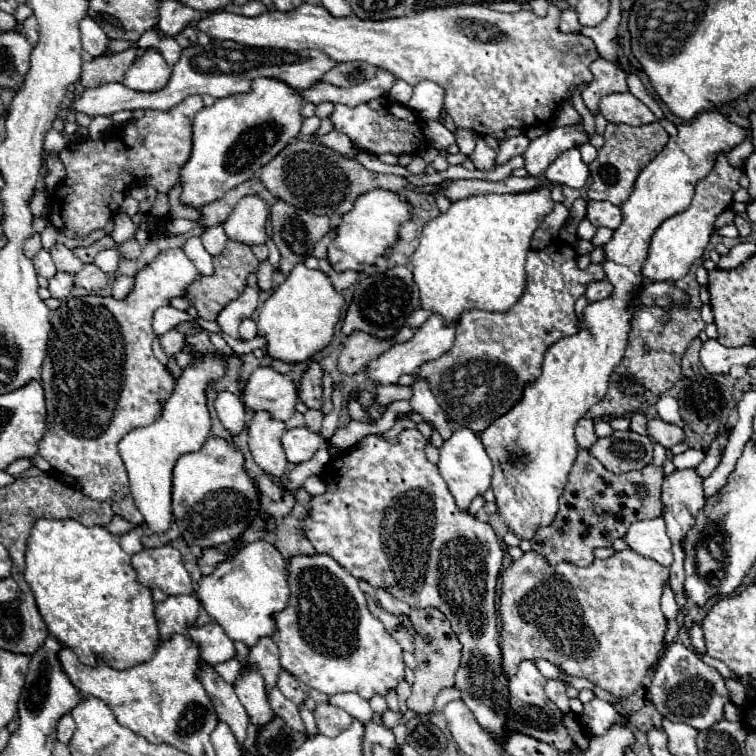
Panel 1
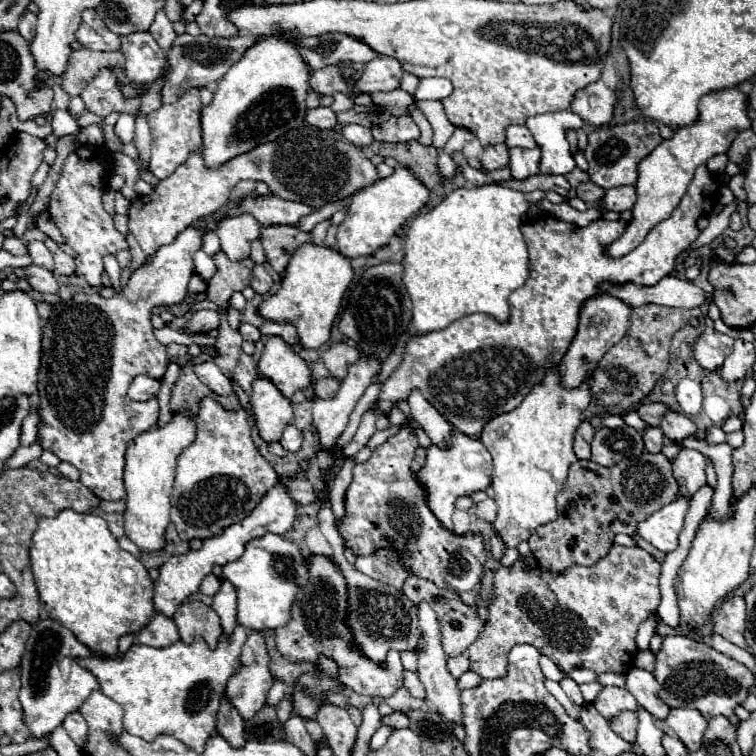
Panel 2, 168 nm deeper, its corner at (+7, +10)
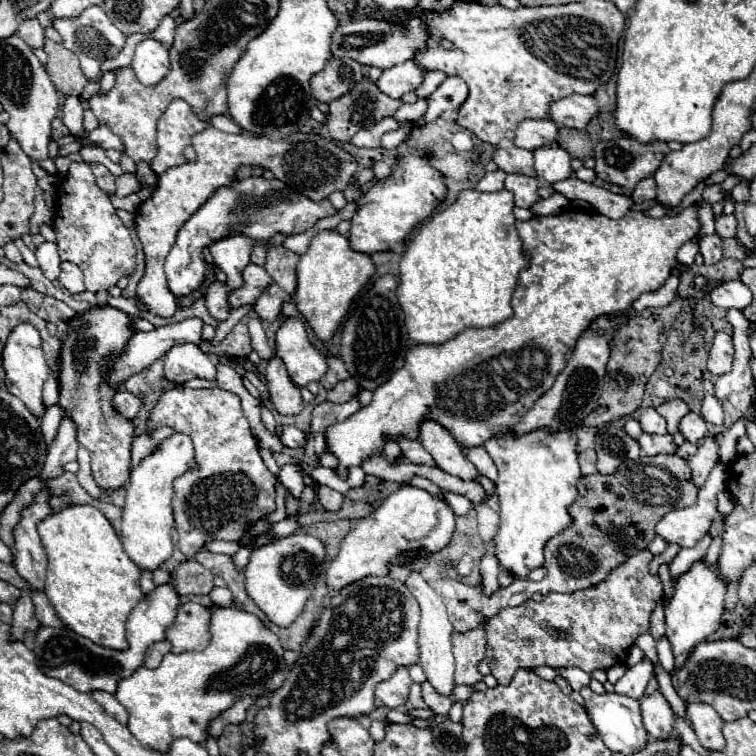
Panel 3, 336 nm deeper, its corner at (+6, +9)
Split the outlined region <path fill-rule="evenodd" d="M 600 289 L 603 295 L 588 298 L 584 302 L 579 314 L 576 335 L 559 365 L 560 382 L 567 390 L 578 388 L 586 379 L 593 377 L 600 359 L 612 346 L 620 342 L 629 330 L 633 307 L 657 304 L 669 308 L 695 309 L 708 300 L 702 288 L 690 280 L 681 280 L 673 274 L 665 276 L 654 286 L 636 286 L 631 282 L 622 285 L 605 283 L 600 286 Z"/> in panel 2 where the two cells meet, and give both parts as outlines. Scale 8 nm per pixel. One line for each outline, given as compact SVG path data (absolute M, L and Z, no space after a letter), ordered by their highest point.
M673 274L665 276L654 286L636 286L631 282L622 285L605 283L600 289L604 294L611 294L632 307L657 304L669 308L695 309L708 300L702 288Z
M607 293L588 298L584 302L579 314L576 335L559 365L560 382L563 388L573 390L580 387L586 379L593 377L600 359L612 346L620 342L629 330L632 311L632 306Z

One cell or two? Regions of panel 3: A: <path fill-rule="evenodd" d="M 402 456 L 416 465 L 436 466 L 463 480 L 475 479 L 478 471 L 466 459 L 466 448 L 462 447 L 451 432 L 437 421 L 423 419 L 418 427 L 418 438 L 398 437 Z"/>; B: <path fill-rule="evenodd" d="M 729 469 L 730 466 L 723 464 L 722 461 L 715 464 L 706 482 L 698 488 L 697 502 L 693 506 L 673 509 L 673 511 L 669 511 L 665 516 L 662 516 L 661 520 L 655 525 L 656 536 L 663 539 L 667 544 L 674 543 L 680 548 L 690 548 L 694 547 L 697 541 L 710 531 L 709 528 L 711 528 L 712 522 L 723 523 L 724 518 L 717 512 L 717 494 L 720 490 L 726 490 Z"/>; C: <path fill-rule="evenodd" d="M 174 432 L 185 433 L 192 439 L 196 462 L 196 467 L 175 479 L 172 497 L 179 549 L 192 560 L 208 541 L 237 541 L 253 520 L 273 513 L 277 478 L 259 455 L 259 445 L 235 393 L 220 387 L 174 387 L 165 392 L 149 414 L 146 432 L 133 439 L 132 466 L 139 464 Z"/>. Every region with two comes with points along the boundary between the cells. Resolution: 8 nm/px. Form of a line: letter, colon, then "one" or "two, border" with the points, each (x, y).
A: two, border (418, 438), (427, 452), (436, 465)
B: one
C: two, border (146, 431), (163, 424), (169, 426), (174, 431)

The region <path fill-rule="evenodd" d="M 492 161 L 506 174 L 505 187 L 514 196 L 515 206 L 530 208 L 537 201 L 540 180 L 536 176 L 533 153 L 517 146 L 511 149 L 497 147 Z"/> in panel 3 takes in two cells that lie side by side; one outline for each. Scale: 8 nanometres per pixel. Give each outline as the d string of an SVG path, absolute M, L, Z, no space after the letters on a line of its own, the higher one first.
M517 146L511 149L497 147L492 154L492 161L502 169L505 174L525 174L536 176L533 153Z
M506 174L504 189L513 193L515 206L530 208L539 201L539 184L538 176Z

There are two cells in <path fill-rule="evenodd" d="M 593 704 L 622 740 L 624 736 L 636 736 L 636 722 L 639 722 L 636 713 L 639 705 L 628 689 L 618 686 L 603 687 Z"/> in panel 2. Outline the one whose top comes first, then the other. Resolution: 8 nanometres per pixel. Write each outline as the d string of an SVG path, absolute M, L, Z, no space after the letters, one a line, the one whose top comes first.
M606 686L594 699L593 704L604 716L605 721L616 717L619 712L624 710L638 711L639 705L634 695L625 687Z
M624 710L619 712L616 717L608 719L608 724L612 731L614 731L622 740L624 736L636 736L636 718L637 711Z

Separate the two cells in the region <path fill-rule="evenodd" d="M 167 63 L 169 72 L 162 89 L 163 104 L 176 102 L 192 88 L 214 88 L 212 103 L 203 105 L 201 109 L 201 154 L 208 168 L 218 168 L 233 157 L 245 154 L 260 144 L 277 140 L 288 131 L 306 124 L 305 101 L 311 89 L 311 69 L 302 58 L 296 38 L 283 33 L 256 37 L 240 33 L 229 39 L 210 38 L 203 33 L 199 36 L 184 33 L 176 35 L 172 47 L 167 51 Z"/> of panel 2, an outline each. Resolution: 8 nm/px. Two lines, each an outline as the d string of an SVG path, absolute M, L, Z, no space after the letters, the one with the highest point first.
M187 33L176 35L172 47L167 51L169 72L164 79L162 89L163 104L176 102L192 88L214 88L216 83L228 72L228 69L236 64L240 57L243 57L244 52L255 42L255 36L242 33L229 39L210 38L203 33L200 33L199 36L191 36Z
M269 34L256 36L256 42L250 46L243 57L233 64L214 86L212 103L201 109L201 133L203 143L201 154L205 166L218 168L233 157L245 154L260 144L277 140L288 131L305 125L306 97L309 89L311 69L302 58L296 38L288 35Z

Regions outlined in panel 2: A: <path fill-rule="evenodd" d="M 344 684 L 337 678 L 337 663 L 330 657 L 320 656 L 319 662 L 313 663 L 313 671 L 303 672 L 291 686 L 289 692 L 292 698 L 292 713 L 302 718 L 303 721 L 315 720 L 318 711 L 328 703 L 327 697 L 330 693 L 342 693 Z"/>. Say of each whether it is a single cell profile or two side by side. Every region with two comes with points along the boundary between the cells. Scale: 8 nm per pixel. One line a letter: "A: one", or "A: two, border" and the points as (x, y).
A: one

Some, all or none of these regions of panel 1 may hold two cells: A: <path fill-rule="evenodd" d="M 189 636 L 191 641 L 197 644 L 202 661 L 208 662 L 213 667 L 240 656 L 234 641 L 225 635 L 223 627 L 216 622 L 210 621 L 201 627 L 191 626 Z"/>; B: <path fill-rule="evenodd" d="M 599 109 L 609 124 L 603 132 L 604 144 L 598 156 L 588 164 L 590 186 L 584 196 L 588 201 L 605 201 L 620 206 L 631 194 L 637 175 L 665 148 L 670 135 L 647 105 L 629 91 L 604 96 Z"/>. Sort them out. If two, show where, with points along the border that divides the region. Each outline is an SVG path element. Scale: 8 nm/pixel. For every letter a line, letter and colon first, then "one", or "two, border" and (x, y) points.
A: one
B: two, border (657, 121), (637, 126), (626, 123), (609, 123)

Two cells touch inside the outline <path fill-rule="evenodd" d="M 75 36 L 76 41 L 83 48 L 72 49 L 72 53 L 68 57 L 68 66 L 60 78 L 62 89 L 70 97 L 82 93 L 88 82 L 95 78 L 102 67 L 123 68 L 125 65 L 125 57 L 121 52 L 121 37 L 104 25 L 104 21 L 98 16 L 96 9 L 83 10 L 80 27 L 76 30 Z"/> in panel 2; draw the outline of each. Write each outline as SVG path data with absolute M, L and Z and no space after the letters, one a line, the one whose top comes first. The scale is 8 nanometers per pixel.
M96 9L83 10L76 41L90 51L121 51L121 37L104 25Z
M72 49L68 57L68 66L60 78L61 87L70 97L78 96L102 67L123 68L124 65L125 57L121 51Z

